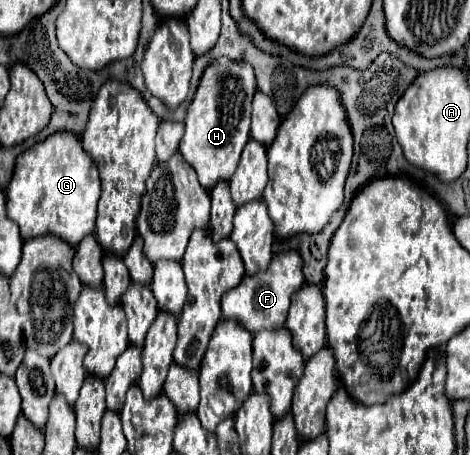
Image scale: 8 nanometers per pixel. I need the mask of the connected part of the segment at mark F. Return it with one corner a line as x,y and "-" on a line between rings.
296,251
278,253
270,261
270,269
266,273
244,277
238,287
230,289
222,295
222,319
236,319
250,333
258,333
262,329
282,329
288,317
290,297
304,285
302,275
302,259

